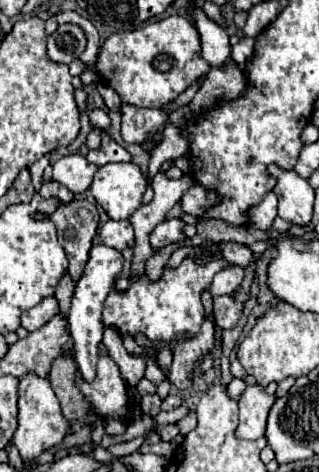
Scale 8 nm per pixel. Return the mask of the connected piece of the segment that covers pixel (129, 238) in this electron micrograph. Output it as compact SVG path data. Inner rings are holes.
M108 220L102 228L100 228L100 238L102 238L102 244L110 246L110 248L116 248L116 250L122 250L122 248L128 248L134 244L134 230L132 230L132 224L128 220Z

